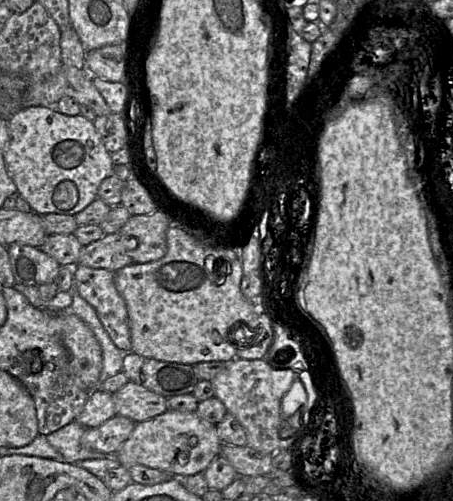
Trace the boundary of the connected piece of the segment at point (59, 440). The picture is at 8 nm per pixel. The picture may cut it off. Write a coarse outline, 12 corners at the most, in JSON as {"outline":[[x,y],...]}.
{"outline":[[72,421],[46,436],[64,462],[116,458],[84,448],[85,427]]}

